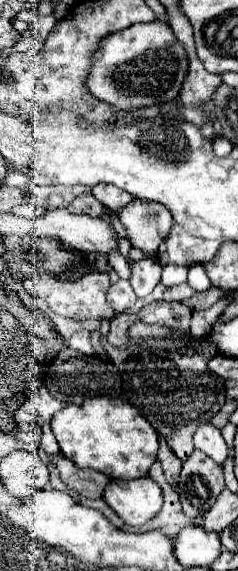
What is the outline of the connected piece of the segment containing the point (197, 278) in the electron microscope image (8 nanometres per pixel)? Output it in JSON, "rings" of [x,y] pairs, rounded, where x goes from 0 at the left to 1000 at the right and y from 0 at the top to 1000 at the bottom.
{"rings":[[[819,462],[811,469],[794,469],[794,487],[786,487],[794,501],[819,508],[819,511],[853,511],[853,508],[878,508],[878,483],[861,476],[861,469],[845,462]]]}

